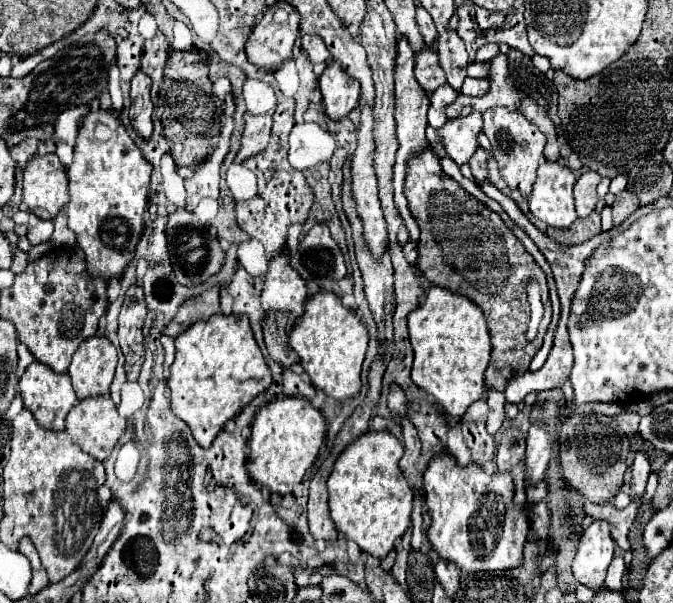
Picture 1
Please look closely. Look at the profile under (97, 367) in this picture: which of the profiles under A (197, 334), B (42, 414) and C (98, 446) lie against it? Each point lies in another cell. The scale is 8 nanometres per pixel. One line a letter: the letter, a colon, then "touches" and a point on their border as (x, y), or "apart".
A: apart
B: touches (72, 386)
C: touches (93, 395)

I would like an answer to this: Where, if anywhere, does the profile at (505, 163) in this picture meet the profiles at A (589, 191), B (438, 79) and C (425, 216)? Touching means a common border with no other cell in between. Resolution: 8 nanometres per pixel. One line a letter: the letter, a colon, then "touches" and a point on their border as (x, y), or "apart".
A: apart
B: apart
C: apart

